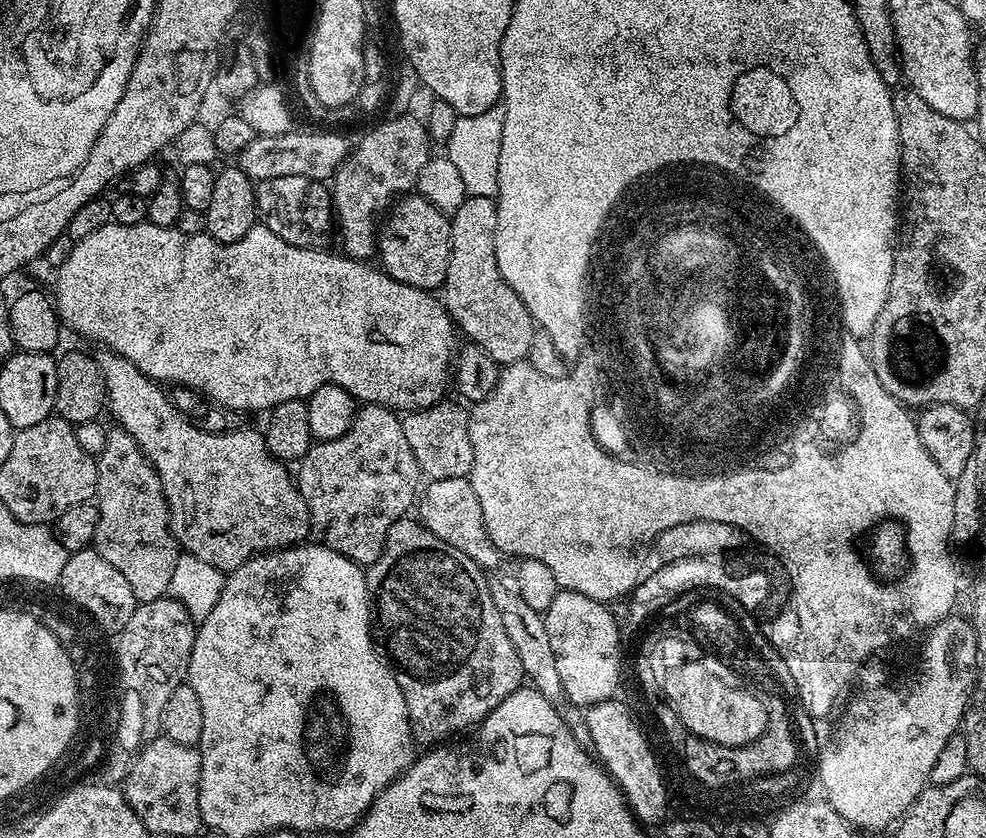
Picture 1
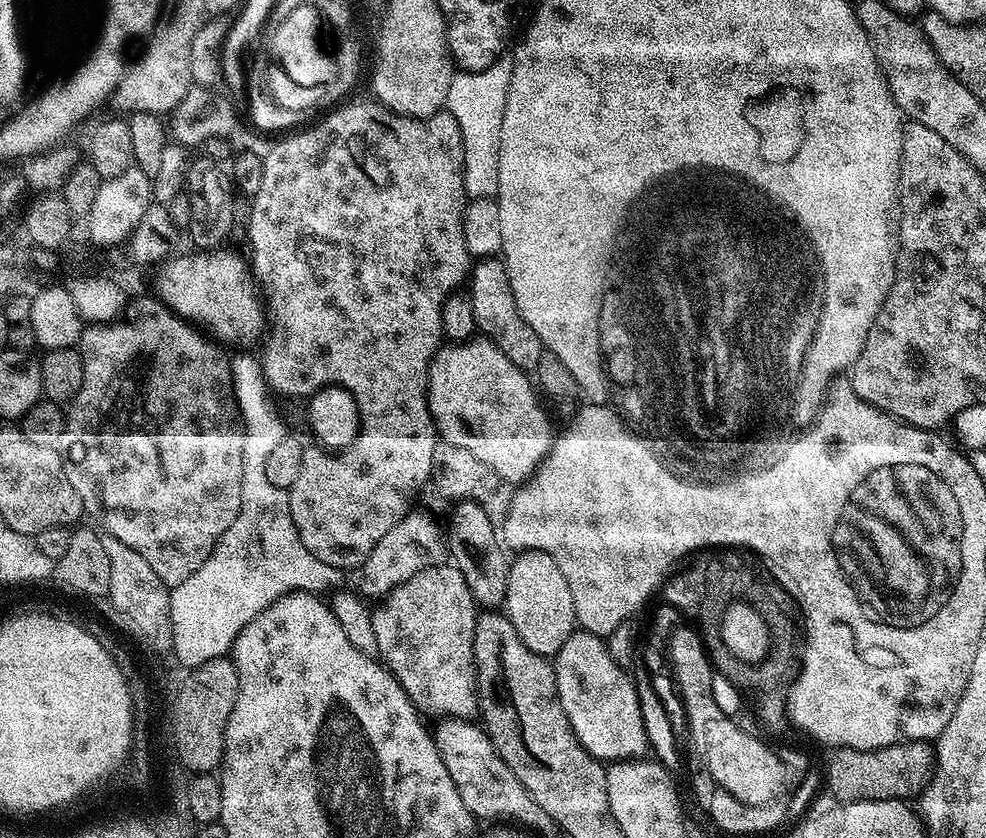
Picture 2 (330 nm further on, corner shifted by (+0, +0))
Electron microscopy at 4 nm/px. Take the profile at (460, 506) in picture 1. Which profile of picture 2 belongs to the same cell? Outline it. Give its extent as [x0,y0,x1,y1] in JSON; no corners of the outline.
[359,510,445,598]

